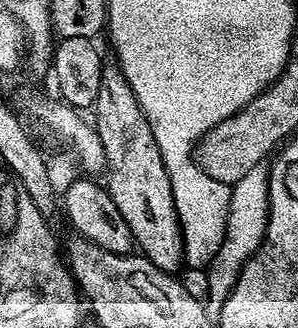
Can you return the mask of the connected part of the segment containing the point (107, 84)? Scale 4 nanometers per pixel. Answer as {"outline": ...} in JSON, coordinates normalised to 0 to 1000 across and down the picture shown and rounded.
{"outline":[[[352,186],[342,207],[342,268],[329,280],[329,305],[315,326],[319,348],[315,387],[342,433],[342,460],[352,463],[362,595],[383,610],[396,646],[409,646],[409,671],[423,671],[443,710],[446,741],[463,753],[466,771],[480,784],[500,787],[550,832],[587,838],[607,820],[621,790],[601,659],[587,640],[584,585],[574,582],[574,543],[554,500],[547,500],[530,439],[520,436],[517,402],[503,390],[503,366],[477,341],[423,232],[386,186]]]}

